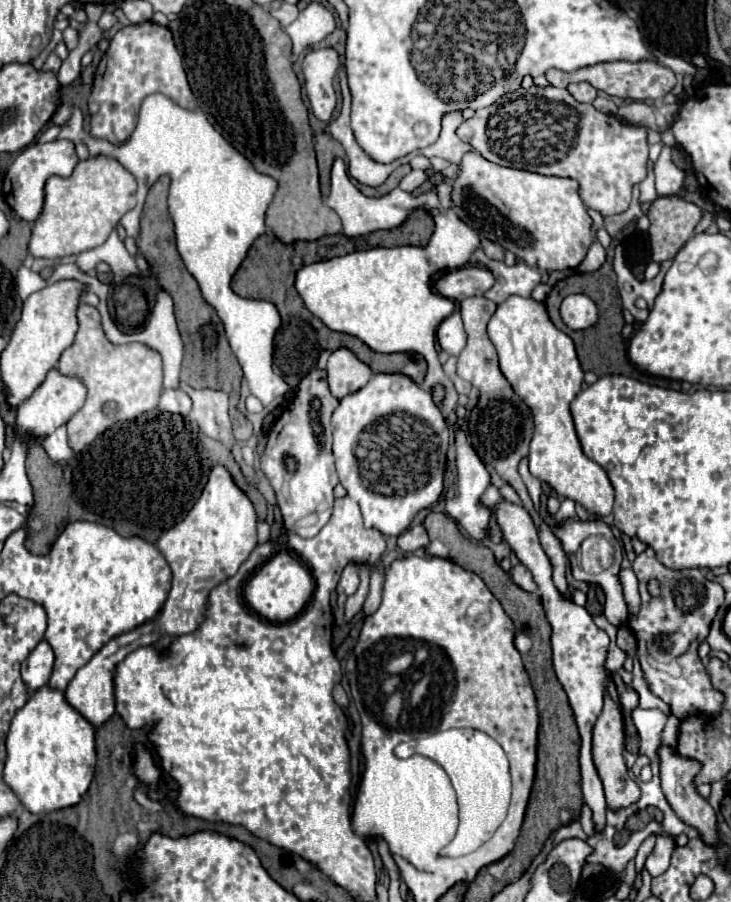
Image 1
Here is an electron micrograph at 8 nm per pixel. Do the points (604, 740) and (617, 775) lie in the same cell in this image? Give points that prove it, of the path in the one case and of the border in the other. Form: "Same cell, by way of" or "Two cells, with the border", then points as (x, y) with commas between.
Same cell, by way of (606, 764)

